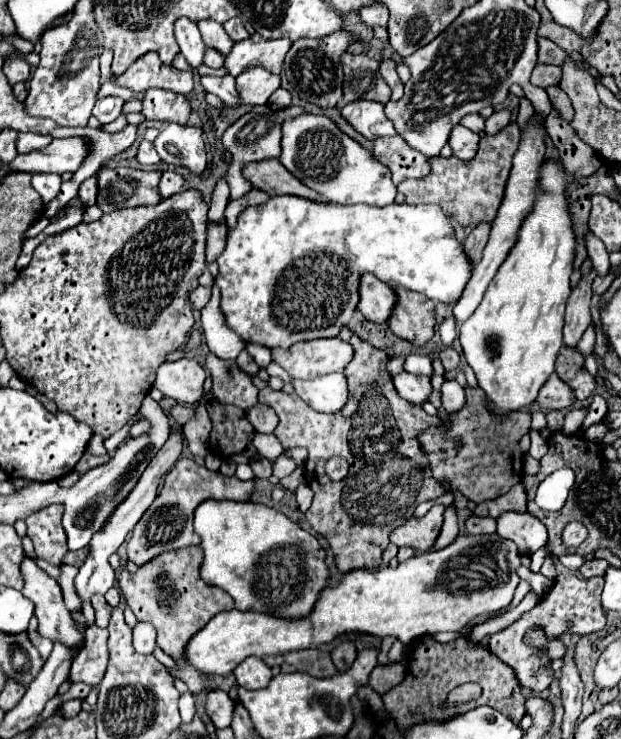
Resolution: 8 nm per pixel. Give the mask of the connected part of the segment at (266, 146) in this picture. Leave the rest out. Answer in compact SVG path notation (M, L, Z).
M267 104L265 106L253 106L245 116L241 116L233 126L229 126L225 130L223 146L231 154L231 166L227 172L227 184L231 188L231 198L241 198L253 190L253 184L243 176L243 168L247 164L281 156L281 124L285 118L297 116L301 112L303 112L303 108L299 108L299 106L289 106L283 110L273 110Z

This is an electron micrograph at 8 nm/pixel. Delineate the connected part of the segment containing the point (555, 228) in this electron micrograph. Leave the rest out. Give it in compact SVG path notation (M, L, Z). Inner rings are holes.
M557 160L545 162L541 170L541 192L537 194L537 202L533 212L525 218L519 240L509 252L507 260L501 264L499 272L491 280L491 286L487 288L483 302L473 312L471 318L467 318L461 324L459 340L463 346L463 356L467 364L473 368L477 376L479 388L485 392L487 406L491 408L491 414L511 414L515 410L521 410L537 400L537 394L541 386L547 382L547 378L555 372L555 358L563 346L563 310L565 302L569 298L569 276L573 270L573 250L575 250L575 236L571 230L571 218L567 212L567 200L565 200L565 184L573 178L563 170L563 164Z

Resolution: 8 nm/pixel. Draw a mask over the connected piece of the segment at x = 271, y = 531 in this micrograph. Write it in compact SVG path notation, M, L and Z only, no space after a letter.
M207 500L195 510L195 532L203 538L201 548L205 552L201 578L207 584L225 590L235 600L237 610L255 610L281 618L301 618L313 610L321 590L327 586L329 570L325 564L325 550L317 538L273 508L253 502L239 504L229 500Z

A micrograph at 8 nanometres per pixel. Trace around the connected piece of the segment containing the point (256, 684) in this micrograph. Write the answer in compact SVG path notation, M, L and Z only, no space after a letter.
M247 658L243 660L237 668L235 668L235 680L239 686L247 688L247 690L261 690L267 688L267 684L271 682L273 674L271 668L259 660L259 658Z

